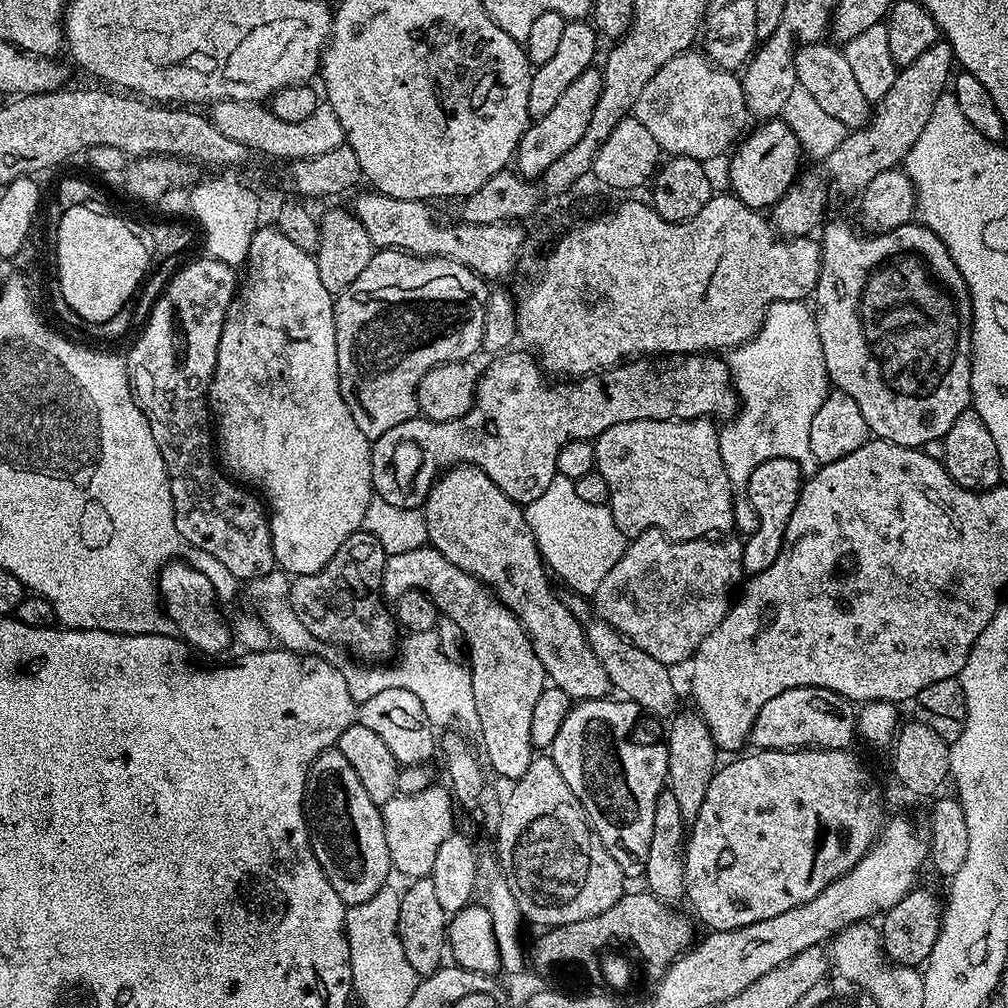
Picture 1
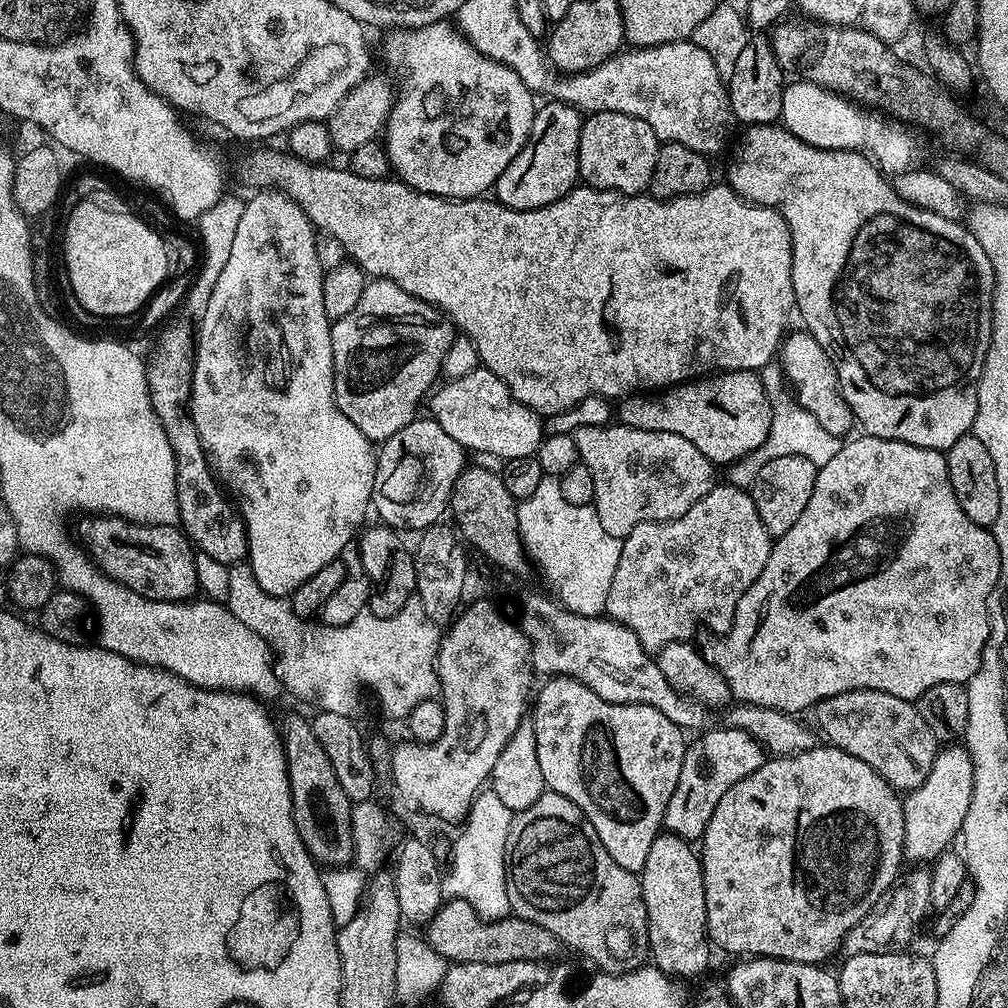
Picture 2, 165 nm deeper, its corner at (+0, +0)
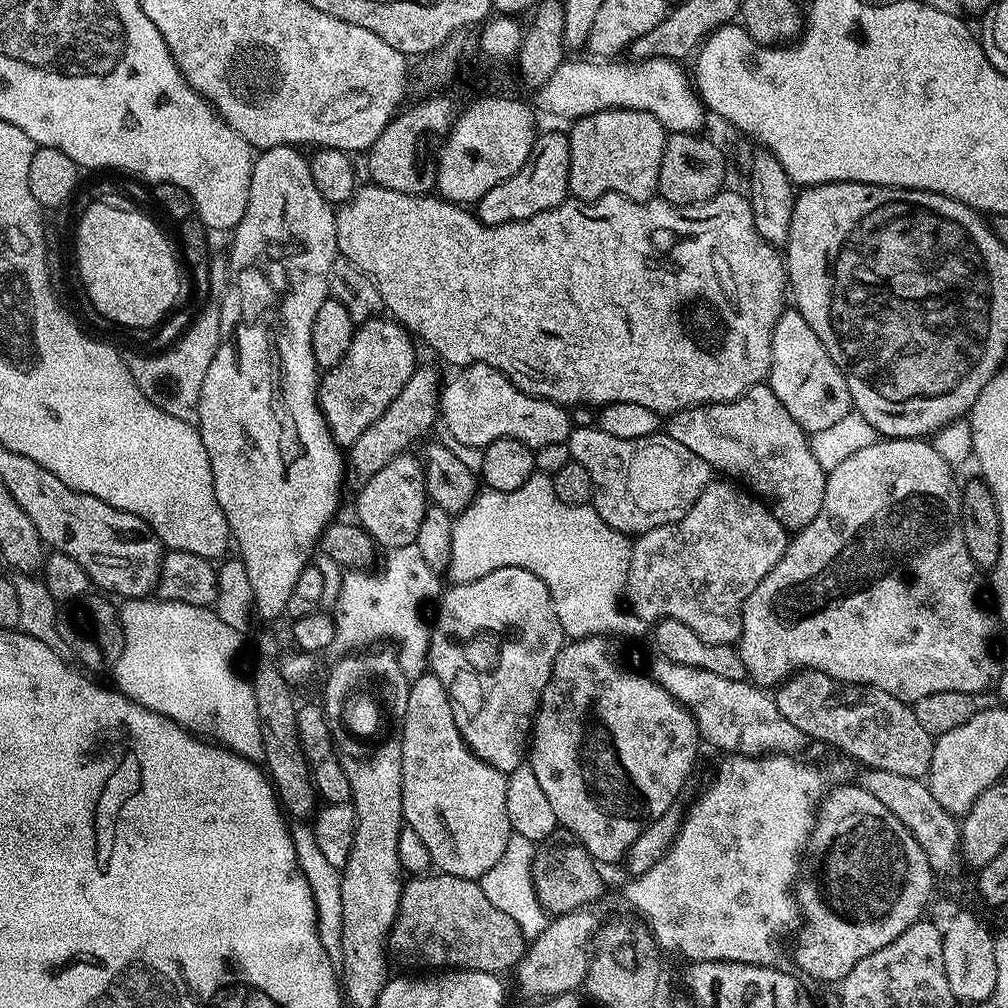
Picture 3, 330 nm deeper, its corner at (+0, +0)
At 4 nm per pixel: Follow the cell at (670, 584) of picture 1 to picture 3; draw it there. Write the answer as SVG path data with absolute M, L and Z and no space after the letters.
M713 482L706 485L703 494L697 498L694 506L690 506L690 510L681 520L676 520L672 524L663 524L657 528L651 528L650 531L639 533L635 537L632 553L630 554L630 566L628 567L624 594L627 607L638 618L649 622L677 620L678 622L683 622L685 626L690 626L690 630L694 630L694 634L698 634L698 638L702 638L702 642L735 645L742 634L742 610L744 609L746 598L750 598L754 586L758 586L758 582L762 582L762 578L766 578L766 574L770 574L770 570L774 570L774 566L778 566L782 554L788 549L790 532L789 529L782 526L782 522L778 522L778 518L774 518L771 507L765 506L755 495L741 490L735 483L724 483L728 484Z

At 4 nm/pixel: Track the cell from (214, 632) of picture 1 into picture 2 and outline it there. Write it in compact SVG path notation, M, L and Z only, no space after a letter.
M92 514L80 524L83 547L100 571L111 580L142 594L142 598L174 602L189 601L197 595L200 583L196 573L194 545L176 524L134 524L121 516Z

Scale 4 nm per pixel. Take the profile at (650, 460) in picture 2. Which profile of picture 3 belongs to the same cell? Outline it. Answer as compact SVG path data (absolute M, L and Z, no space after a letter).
M596 426L591 428L573 427L566 441L575 463L586 466L586 474L590 474L592 483L592 504L597 517L607 527L625 534L648 532L663 524L672 524L681 520L694 506L694 502L703 494L706 485L713 483L714 469L698 454L686 450L682 442L674 442L666 434L655 434L640 438L616 438L606 434Z

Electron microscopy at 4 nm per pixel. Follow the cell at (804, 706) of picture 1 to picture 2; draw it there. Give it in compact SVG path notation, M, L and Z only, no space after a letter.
M727 726L711 728L701 731L697 735L701 736L685 747L678 786L674 786L670 802L666 802L663 827L689 842L699 841L703 837L710 814L714 814L714 806L718 806L722 794L726 794L734 782L742 782L742 778L754 774L754 770L758 770L762 763L760 743L750 734Z

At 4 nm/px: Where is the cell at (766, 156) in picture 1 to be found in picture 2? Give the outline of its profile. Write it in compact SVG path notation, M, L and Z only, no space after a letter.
M753 124L747 129L748 132L736 144L736 149L732 152L732 161L728 164L728 177L726 183L728 187L733 188L742 199L748 200L751 204L760 204L763 208L773 208L778 214L782 214L782 218L786 222L786 226L790 226L790 234L792 235L792 281L794 282L794 298L796 299L795 311L798 316L804 319L803 327L816 339L818 346L822 346L822 350L826 350L826 354L830 358L830 362L834 362L834 370L838 374L838 382L842 394L846 398L846 402L850 406L855 423L860 424L865 433L869 436L877 436L878 438L886 438L887 440L897 440L898 442L906 442L913 444L919 448L939 448L947 450L950 446L954 446L954 442L958 442L958 438L969 435L972 430L972 423L976 417L978 410L978 394L976 393L976 383L980 381L982 374L982 366L986 362L986 350L990 346L990 334L992 333L992 295L994 294L994 266L990 266L990 258L986 258L986 250L982 250L982 242L978 242L978 238L974 238L974 234L959 220L951 220L950 218L942 218L937 213L930 210L920 208L912 204L910 201L903 200L893 188L893 181L889 179L885 173L881 172L876 166L876 161L865 156L863 152L854 152L852 150L822 150L818 146L810 146L806 142L802 142L802 138L798 138L794 134L790 134L788 129L775 124Z

